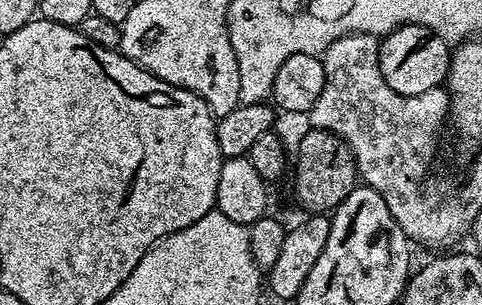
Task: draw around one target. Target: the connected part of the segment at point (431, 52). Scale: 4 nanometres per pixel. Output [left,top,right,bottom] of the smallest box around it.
[380,24,452,96]

